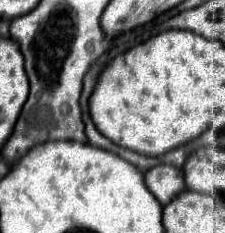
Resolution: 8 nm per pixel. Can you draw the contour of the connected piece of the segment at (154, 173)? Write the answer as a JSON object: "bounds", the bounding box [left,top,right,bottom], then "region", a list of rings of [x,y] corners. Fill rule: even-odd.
{"bounds":[144,165,186,205],"region":[[[174,165],[150,167],[148,171],[144,171],[144,183],[148,185],[148,191],[152,191],[162,205],[166,205],[172,197],[176,197],[186,187],[182,179],[182,171]]]}

